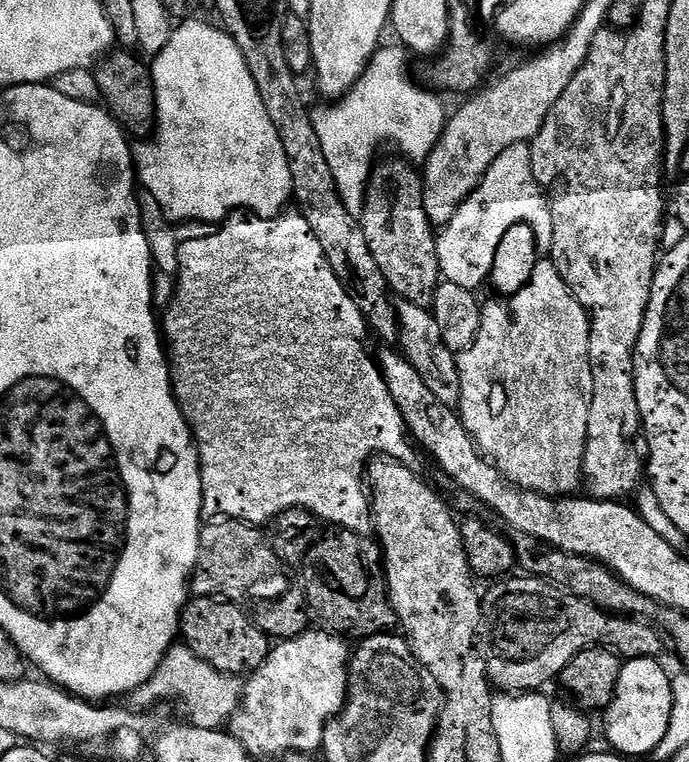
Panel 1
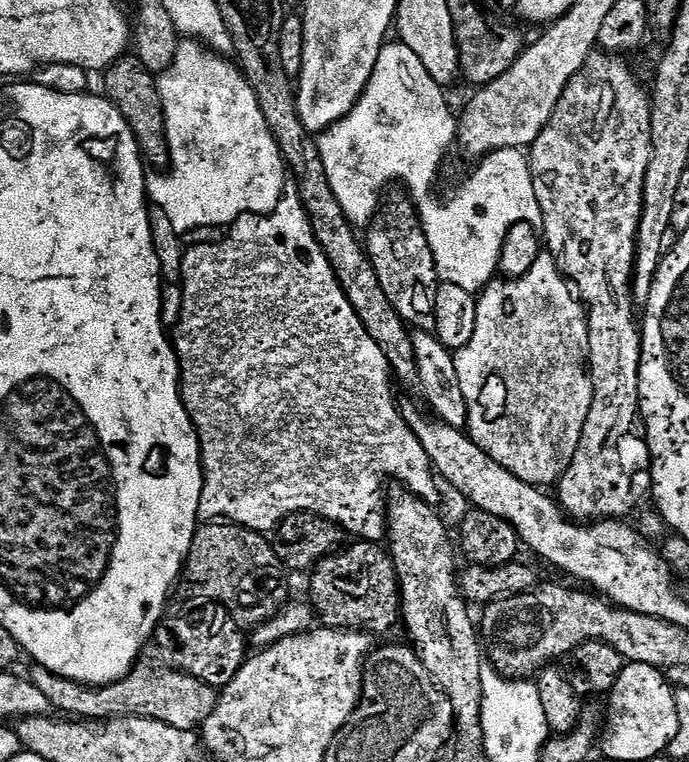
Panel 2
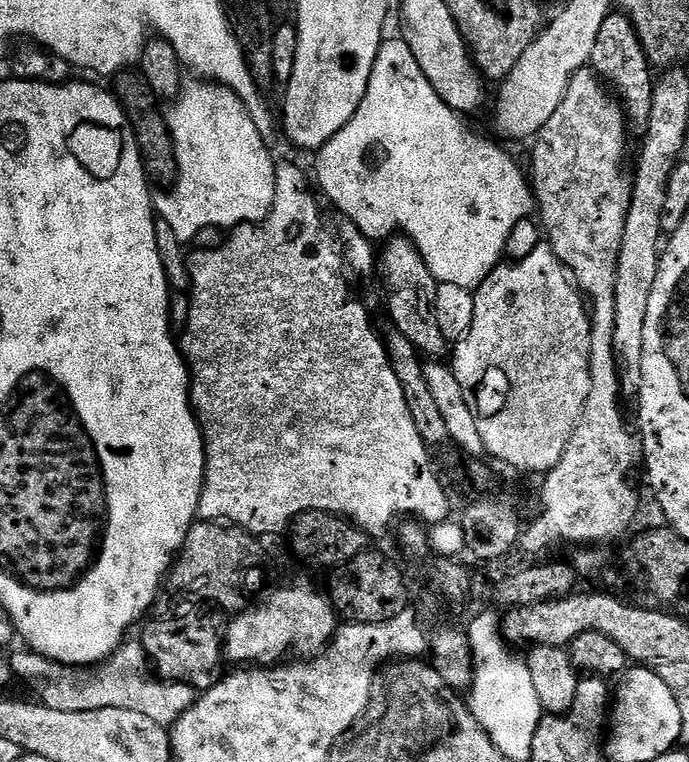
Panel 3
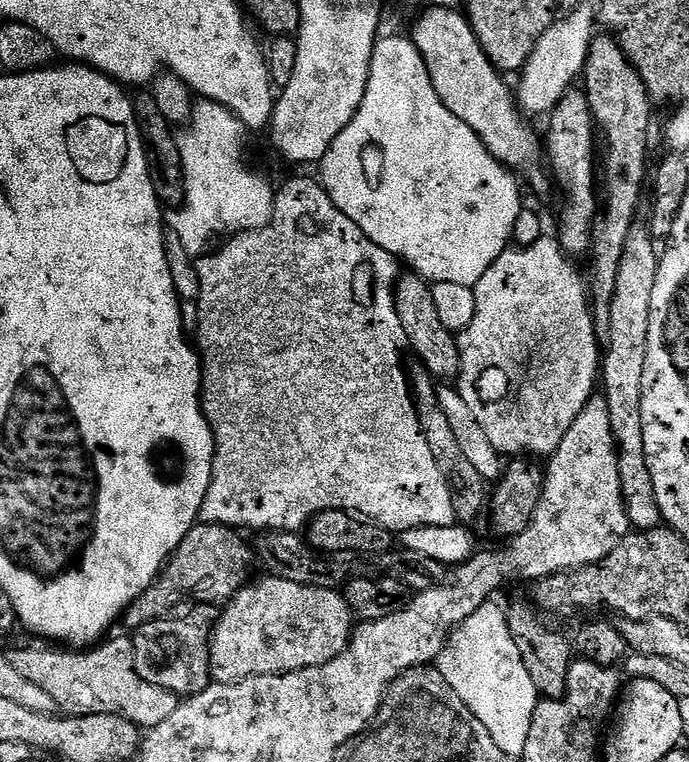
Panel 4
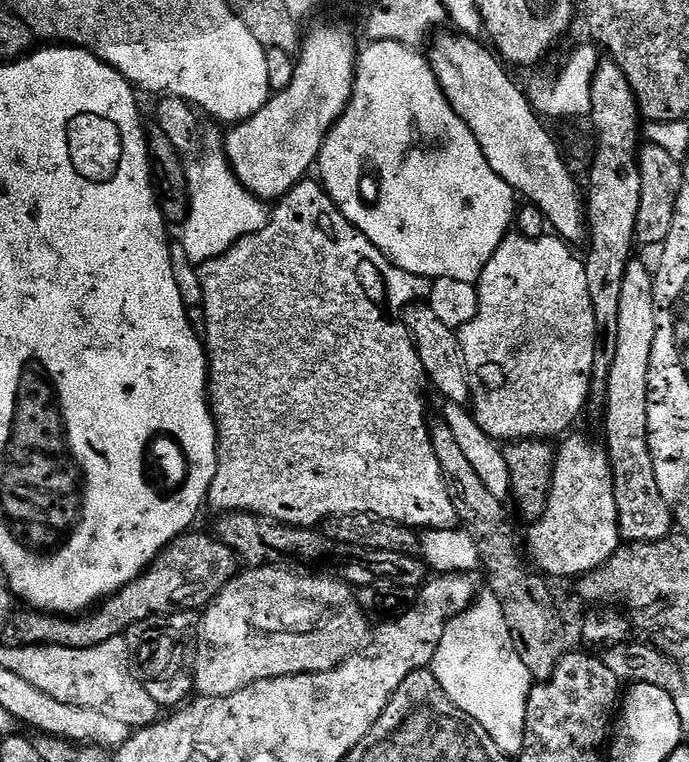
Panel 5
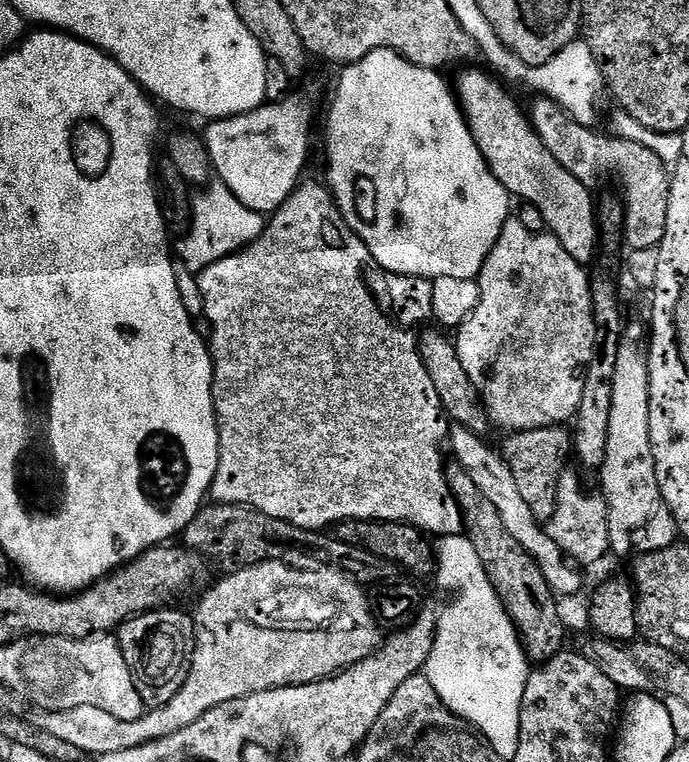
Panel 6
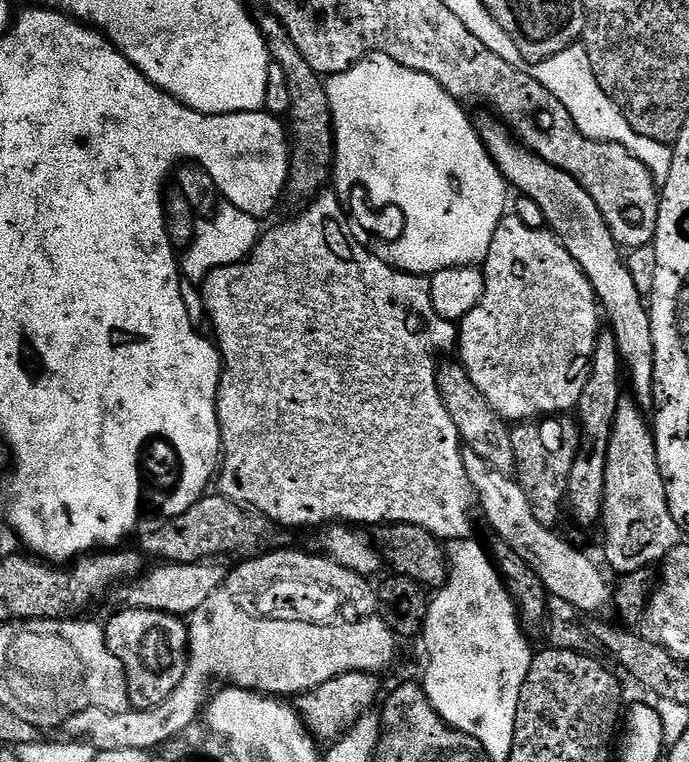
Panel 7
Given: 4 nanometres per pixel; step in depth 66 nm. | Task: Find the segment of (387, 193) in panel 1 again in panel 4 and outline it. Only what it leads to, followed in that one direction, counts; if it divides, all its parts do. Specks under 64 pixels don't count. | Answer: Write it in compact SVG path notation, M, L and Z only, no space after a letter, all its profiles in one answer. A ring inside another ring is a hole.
M415 274L401 275L394 285L398 322L402 322L402 330L411 355L426 366L426 370L437 382L452 382L460 375L460 346L457 337L438 318L438 310L434 307L432 284Z

